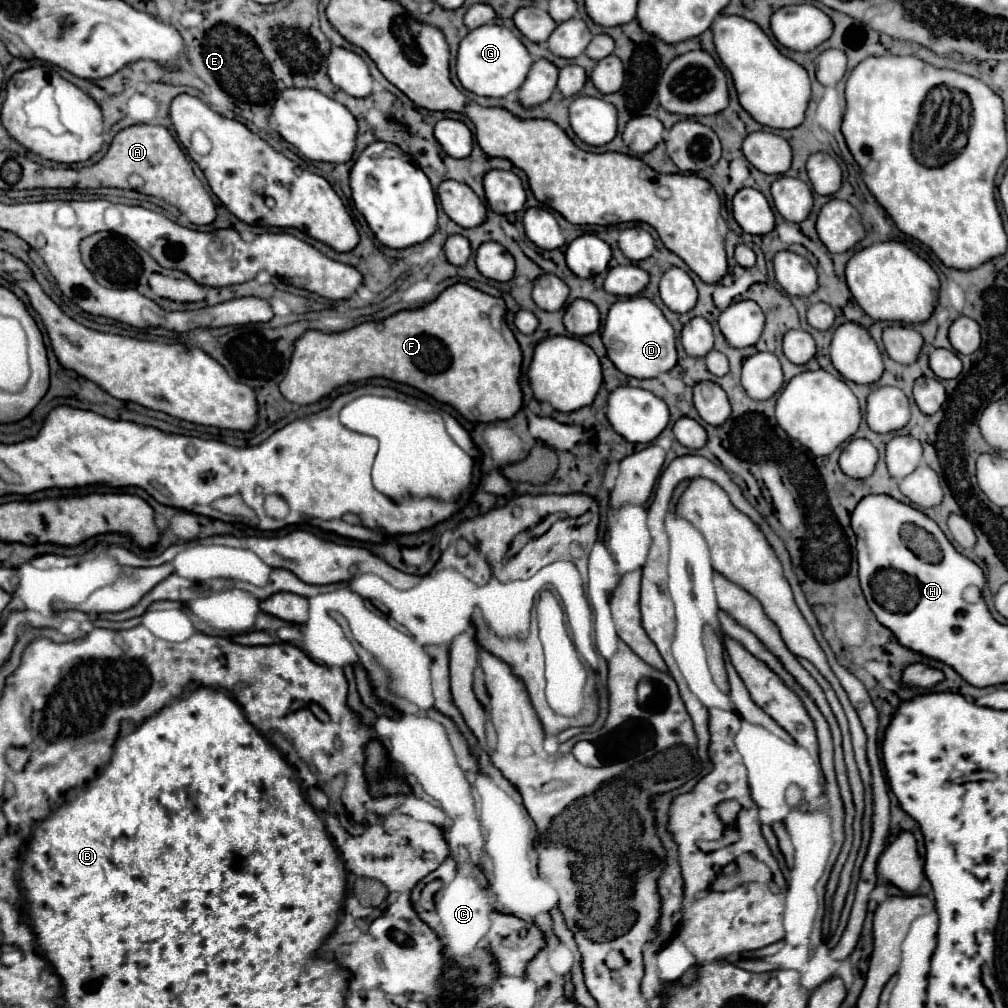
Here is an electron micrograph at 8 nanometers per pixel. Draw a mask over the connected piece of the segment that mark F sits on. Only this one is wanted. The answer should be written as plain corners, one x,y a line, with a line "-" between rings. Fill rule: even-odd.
453,284
439,294
437,300
417,310
397,312
381,322
365,322
345,332
325,334
319,330
307,330
293,348
291,364
283,382
279,384
281,394
295,404
313,404
333,392
337,386
373,376
383,376
395,382
411,384
421,392
433,396
437,402
453,406
469,422
497,422
509,420
521,408
521,348
507,324
493,328
489,322
489,310
499,302
469,284

